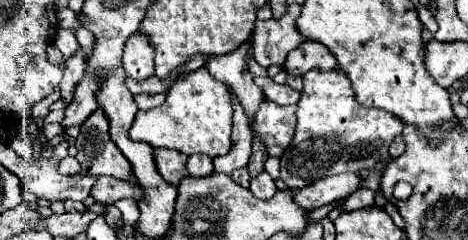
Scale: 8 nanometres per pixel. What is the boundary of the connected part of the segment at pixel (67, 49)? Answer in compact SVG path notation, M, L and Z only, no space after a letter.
M58 29L54 45L56 45L56 47L62 51L62 55L64 55L60 67L64 67L64 61L80 49L80 45L78 45L78 41L76 41L76 31L74 31L74 29Z

